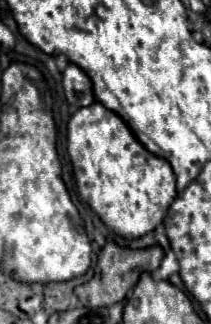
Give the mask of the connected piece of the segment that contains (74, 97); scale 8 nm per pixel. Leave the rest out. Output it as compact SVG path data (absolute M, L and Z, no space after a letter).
M72 63L62 73L62 87L64 87L66 101L70 105L88 107L88 105L94 103L94 93L92 93L90 79L86 77L86 73L80 67L76 67Z

